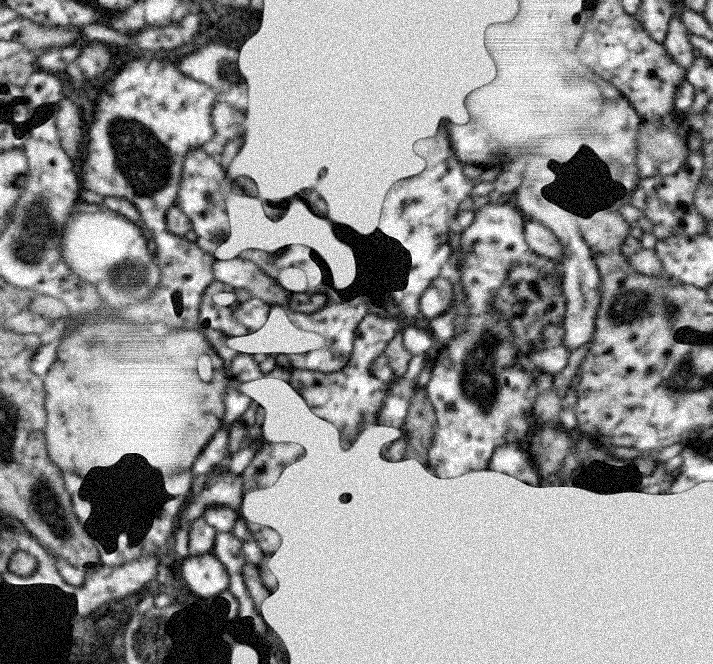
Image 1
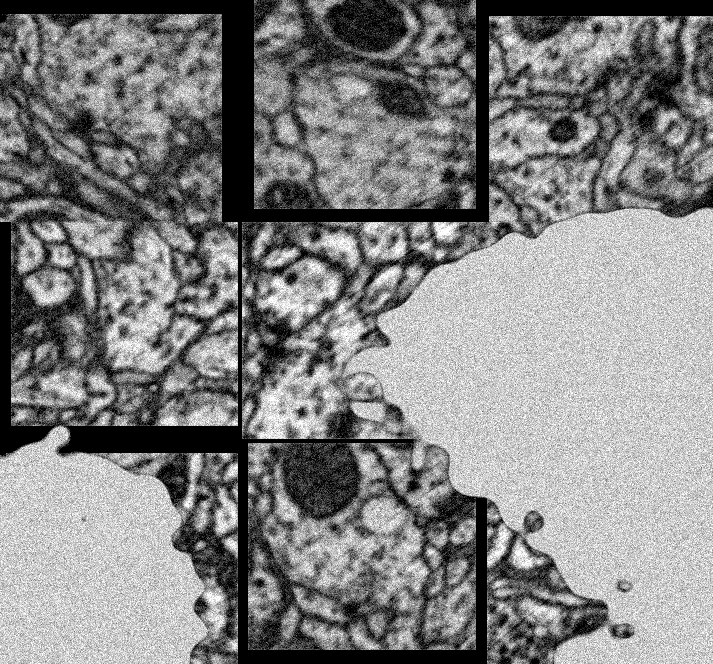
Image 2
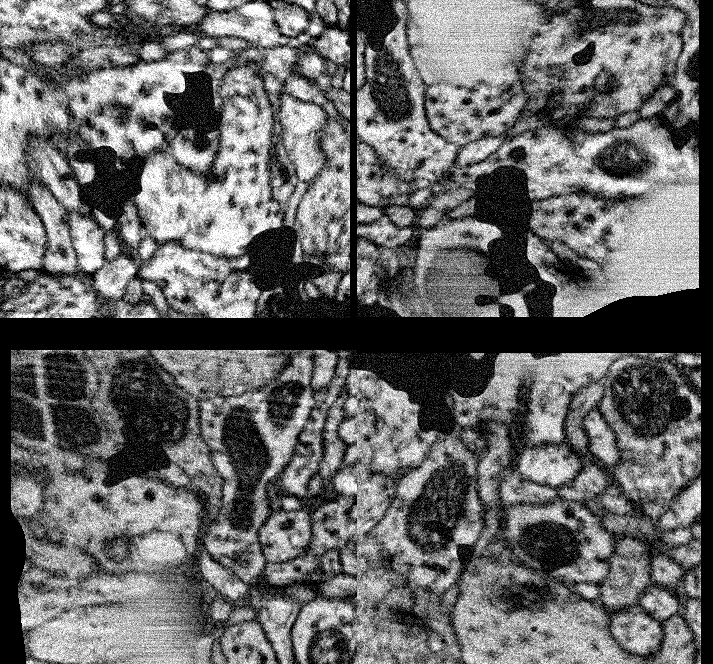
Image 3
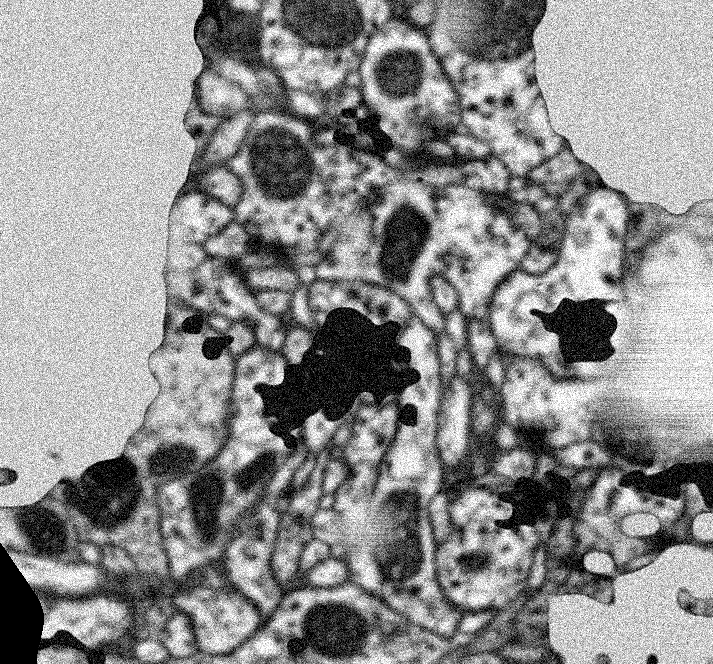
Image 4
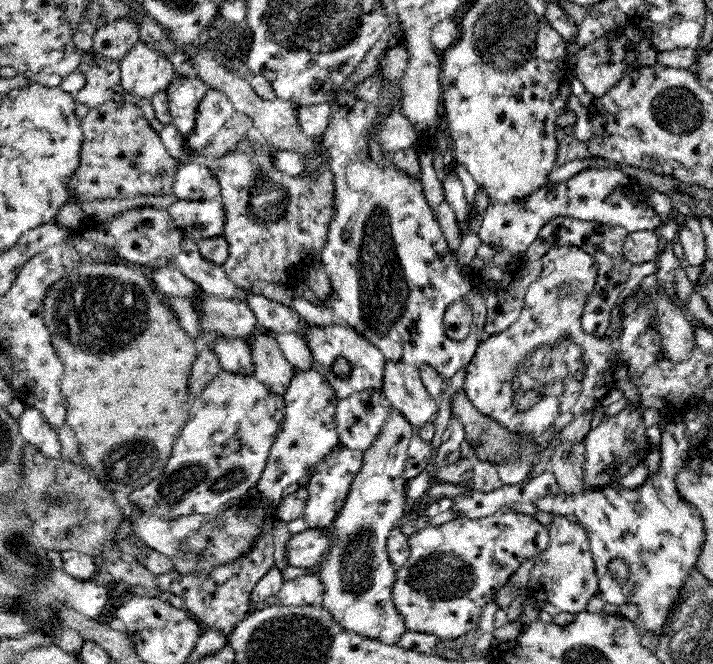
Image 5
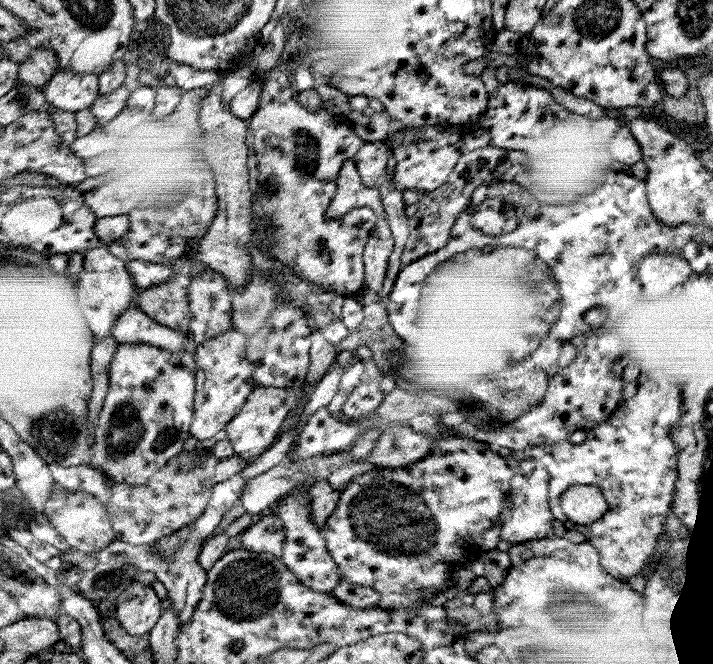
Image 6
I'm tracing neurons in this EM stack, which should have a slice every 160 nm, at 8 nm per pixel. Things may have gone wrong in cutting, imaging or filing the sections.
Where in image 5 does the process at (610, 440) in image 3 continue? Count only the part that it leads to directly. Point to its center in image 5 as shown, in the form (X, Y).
(194, 182)

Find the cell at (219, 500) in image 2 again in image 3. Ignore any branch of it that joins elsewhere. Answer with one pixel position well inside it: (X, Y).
(335, 448)

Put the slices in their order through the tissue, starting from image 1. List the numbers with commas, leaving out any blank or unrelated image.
1, 2, 3, 4, 5, 6

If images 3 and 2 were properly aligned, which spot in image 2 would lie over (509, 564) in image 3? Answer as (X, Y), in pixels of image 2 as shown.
(333, 45)

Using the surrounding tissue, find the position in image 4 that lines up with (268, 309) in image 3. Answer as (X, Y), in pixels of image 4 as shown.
(607, 423)

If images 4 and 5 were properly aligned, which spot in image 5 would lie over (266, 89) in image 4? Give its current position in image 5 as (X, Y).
(255, 96)

